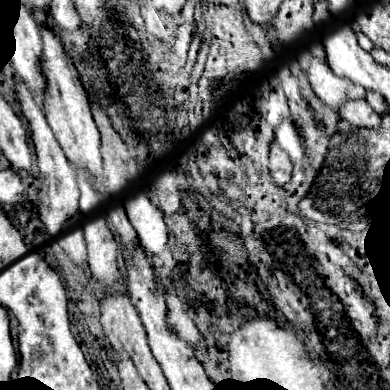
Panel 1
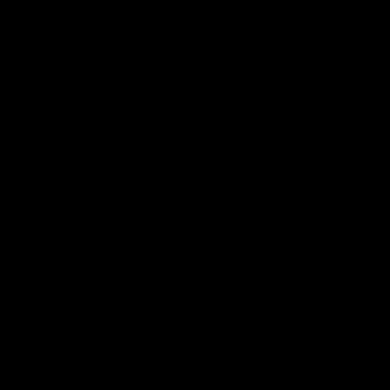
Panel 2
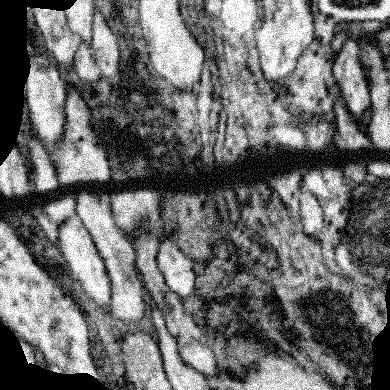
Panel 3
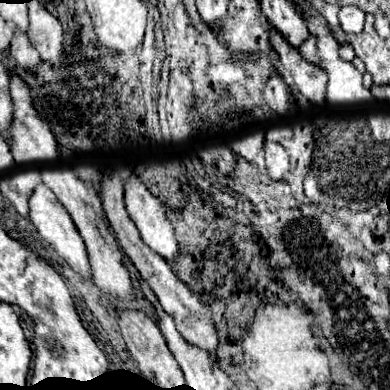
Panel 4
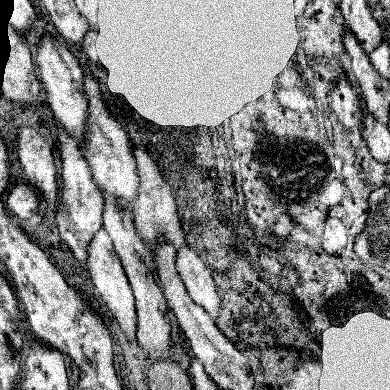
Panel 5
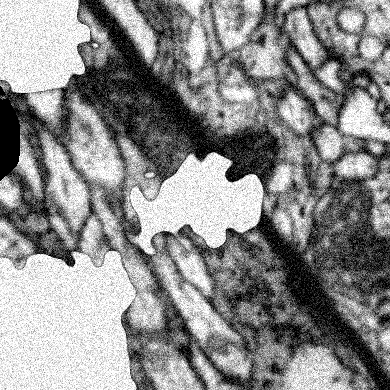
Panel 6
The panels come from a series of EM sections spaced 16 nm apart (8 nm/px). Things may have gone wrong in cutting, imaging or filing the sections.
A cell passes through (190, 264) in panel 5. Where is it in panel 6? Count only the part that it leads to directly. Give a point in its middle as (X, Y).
(191, 265)

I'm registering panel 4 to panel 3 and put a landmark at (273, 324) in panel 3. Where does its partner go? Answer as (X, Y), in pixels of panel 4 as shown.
(262, 265)

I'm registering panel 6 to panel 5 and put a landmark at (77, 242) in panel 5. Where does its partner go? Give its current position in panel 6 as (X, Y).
(67, 228)

